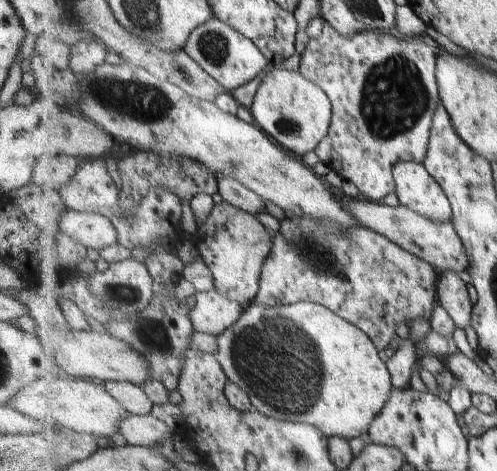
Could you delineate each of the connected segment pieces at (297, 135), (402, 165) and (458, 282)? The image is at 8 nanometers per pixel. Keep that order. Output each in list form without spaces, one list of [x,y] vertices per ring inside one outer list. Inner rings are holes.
[[[274,66],[267,69],[250,111],[259,127],[300,158],[315,151],[326,138],[333,115],[331,99],[321,86],[303,76],[300,70],[293,72]]]
[[[417,160],[398,162],[394,168],[394,178],[399,204],[418,212],[427,220],[435,221],[435,224],[452,222],[450,200],[424,163]]]
[[[439,272],[437,301],[451,314],[457,328],[463,329],[471,324],[474,306],[469,300],[467,283],[457,272]]]

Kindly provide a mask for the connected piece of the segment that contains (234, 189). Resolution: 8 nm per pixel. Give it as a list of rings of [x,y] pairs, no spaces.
[[[220,176],[218,187],[218,194],[223,201],[235,205],[235,208],[243,209],[254,215],[259,214],[259,212],[266,212],[263,198],[247,188],[247,185],[241,184],[236,178]]]

